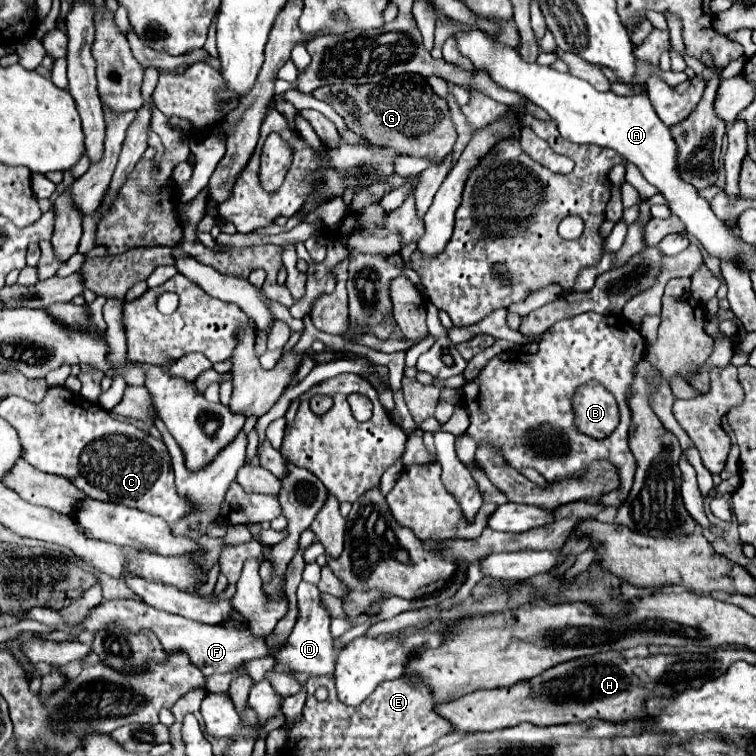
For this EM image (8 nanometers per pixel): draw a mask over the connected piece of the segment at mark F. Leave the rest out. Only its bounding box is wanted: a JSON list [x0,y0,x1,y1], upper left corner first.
[83,599,283,675]

